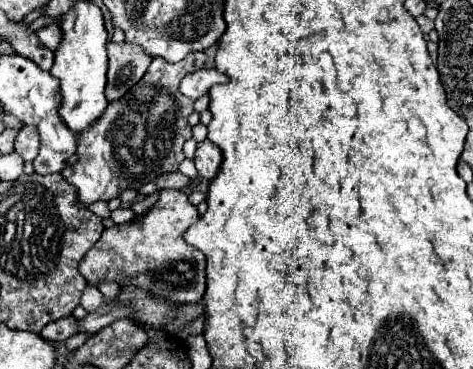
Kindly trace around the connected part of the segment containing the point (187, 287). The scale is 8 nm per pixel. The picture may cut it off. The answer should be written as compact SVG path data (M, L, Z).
M161 190L157 202L145 216L107 228L97 244L79 262L79 272L91 286L115 280L121 288L127 288L131 282L151 296L177 304L199 302L205 292L205 256L183 240L185 230L197 220L197 208L187 200L185 192Z

